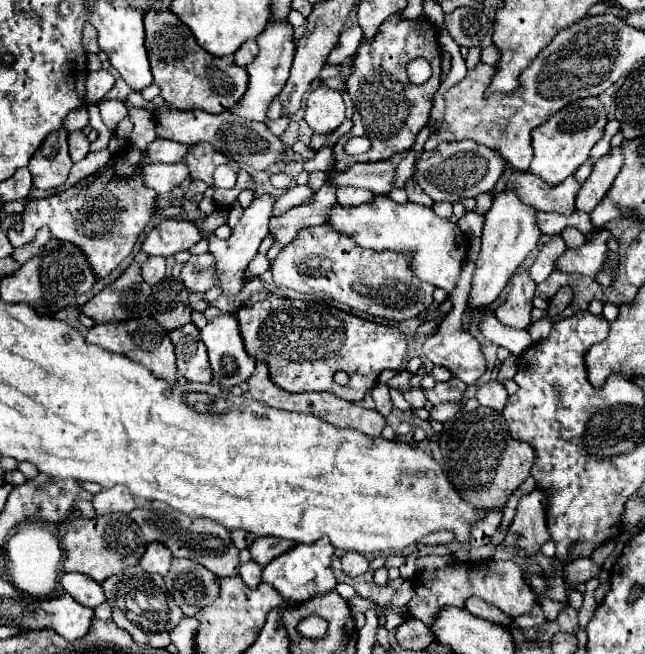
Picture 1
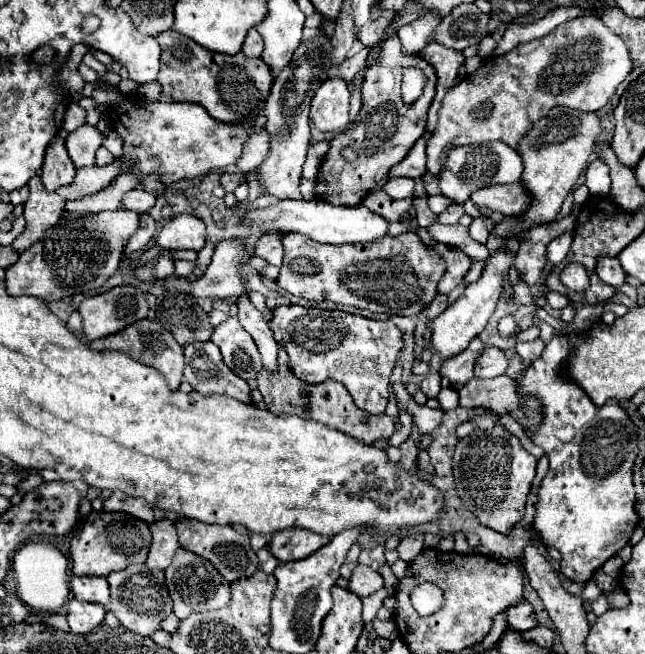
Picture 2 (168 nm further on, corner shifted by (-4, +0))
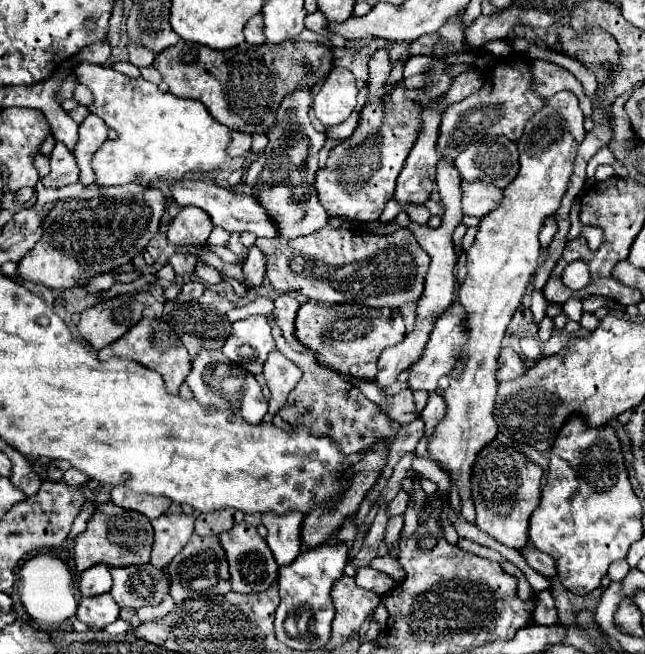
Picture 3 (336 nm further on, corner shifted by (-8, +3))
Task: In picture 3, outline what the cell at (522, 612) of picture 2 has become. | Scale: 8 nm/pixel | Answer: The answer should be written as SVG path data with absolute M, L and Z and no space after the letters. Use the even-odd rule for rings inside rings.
M549 590L539 592L539 596L535 598L535 608L533 608L533 622L535 624L555 624L555 604L553 598L549 594Z

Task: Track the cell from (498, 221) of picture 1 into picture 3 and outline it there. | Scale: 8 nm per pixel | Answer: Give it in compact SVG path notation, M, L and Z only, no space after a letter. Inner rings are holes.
M453 302L449 306L447 312L443 312L435 326L433 326L433 332L429 336L429 342L425 346L425 352L421 356L419 362L415 362L411 366L411 378L409 378L409 386L413 390L427 390L427 392L435 392L439 388L439 378L441 376L447 376L453 368L455 368L455 362L457 362L457 352L465 346L467 342L467 328L465 328L465 310L463 310L463 304L461 302Z

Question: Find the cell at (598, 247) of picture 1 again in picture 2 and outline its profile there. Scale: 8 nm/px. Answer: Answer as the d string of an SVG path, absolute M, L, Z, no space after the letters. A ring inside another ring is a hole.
M609 257L599 259L599 261L597 261L597 275L599 275L607 285L613 285L613 287L621 287L621 285L625 285L625 281L627 281L627 273L621 269L619 259L609 259Z

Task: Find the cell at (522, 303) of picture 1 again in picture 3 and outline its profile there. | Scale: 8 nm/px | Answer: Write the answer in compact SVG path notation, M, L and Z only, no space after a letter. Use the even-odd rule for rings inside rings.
M547 218L545 224L543 224L543 228L541 228L541 232L539 232L539 240L541 240L541 248L543 248L543 250L549 248L549 244L553 242L555 232L557 232L557 222L555 222L555 218Z

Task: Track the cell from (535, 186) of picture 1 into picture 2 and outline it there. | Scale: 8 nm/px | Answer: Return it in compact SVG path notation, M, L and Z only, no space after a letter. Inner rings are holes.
M521 183L491 185L485 189L477 189L471 195L471 201L477 207L489 209L501 215L519 215L529 201L529 193L525 193Z

